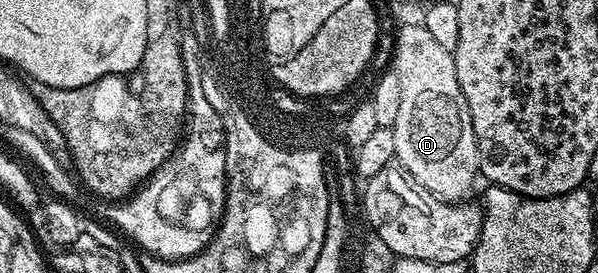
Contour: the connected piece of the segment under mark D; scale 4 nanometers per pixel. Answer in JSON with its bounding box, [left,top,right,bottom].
[391,20,480,201]

